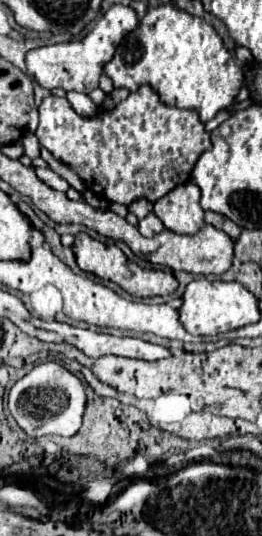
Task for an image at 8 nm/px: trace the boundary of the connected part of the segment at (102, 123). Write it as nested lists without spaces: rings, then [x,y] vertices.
[[[148,85],[140,87],[136,93],[130,93],[112,111],[100,111],[92,119],[80,117],[78,113],[74,113],[66,97],[56,97],[56,95],[46,97],[40,103],[38,111],[40,111],[40,125],[36,137],[40,145],[46,147],[58,161],[66,163],[86,183],[90,191],[114,203],[130,205],[134,199],[140,197],[154,203],[164,193],[172,191],[176,185],[186,183],[190,179],[190,171],[192,165],[196,163],[196,157],[200,157],[204,149],[210,149],[210,135],[204,131],[204,123],[200,123],[198,113],[164,105],[158,99],[156,91]]]

